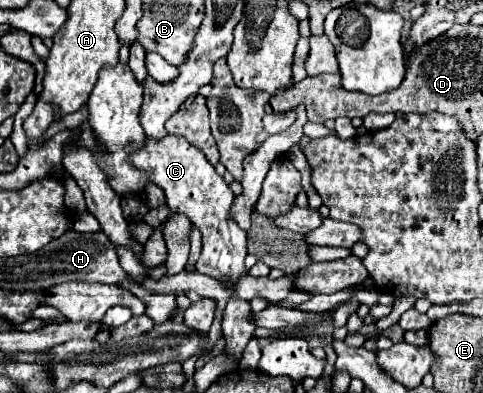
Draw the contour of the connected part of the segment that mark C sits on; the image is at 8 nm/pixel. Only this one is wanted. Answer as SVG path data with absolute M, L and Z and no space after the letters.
M164 136L164 138L146 138L144 146L130 154L128 162L136 170L144 170L148 180L154 182L166 194L166 206L178 214L186 214L194 226L202 232L202 254L196 262L196 270L210 278L236 284L248 270L244 268L246 258L246 232L234 224L230 218L230 206L234 194L222 176L216 174L214 166L206 162L206 156L194 148L182 136Z

